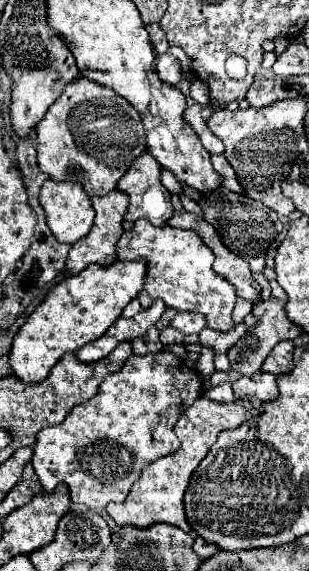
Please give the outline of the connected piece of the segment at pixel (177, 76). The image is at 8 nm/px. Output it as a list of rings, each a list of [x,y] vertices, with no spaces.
[[[163,53],[163,55],[157,57],[155,71],[157,71],[157,75],[161,77],[163,83],[177,85],[177,83],[181,81],[181,67],[179,67],[179,61],[177,61],[171,53]]]

